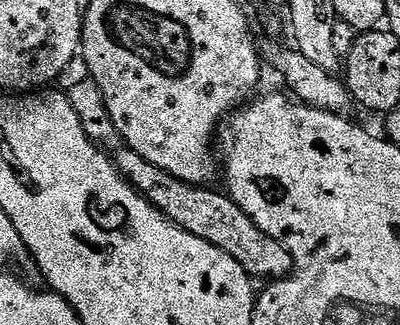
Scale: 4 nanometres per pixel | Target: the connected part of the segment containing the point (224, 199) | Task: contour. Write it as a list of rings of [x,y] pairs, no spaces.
[[[122,148],[119,154],[115,153],[113,160],[119,172],[130,181],[130,185],[160,212],[164,212],[168,220],[184,228],[184,232],[192,232],[192,236],[208,240],[208,244],[220,248],[220,252],[228,252],[228,256],[232,256],[236,264],[240,264],[240,268],[244,268],[244,272],[250,274],[251,279],[281,280],[293,275],[294,258],[288,252],[288,248],[272,240],[268,232],[260,232],[260,228],[252,224],[248,212],[244,212],[240,204],[233,202],[229,193],[221,189],[210,190],[214,188],[206,186],[189,186],[184,180],[156,168],[156,164],[148,164],[144,156],[129,148]]]

